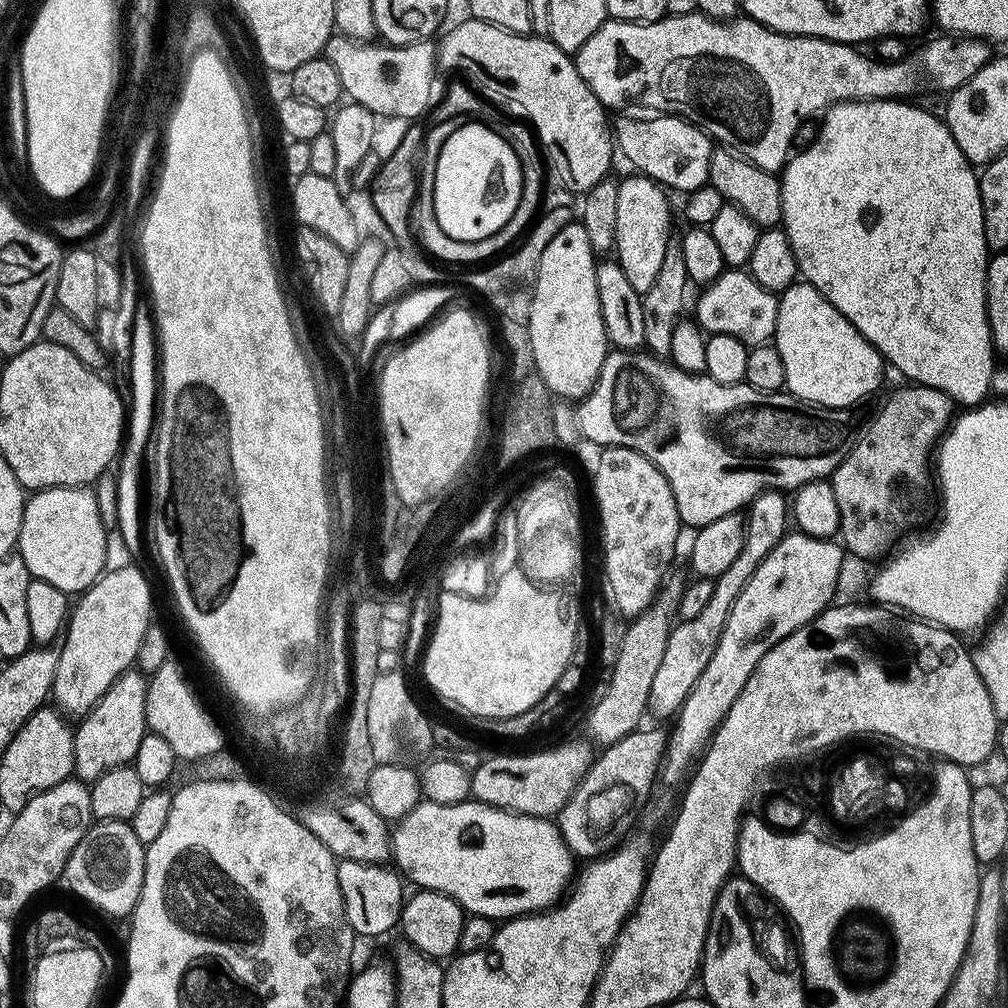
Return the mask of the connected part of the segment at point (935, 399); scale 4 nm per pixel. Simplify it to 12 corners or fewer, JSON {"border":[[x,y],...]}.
{"border":[[942,390],[885,398],[830,477],[839,539],[883,557],[923,518]]}

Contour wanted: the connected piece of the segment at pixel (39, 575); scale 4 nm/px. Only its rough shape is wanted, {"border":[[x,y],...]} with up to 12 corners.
{"border":[[91,487],[27,497],[18,554],[35,579],[82,594],[109,533]]}

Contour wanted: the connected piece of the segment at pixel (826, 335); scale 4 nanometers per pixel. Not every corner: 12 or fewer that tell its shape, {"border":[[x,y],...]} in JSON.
{"border":[[807,282],[778,296],[793,396],[847,408],[886,361]]}

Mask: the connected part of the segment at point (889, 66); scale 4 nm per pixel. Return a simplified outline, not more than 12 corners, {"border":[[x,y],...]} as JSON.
{"border":[[695,10],[574,53],[605,109],[683,116],[779,173],[807,116],[949,94],[994,56],[898,61]]}

